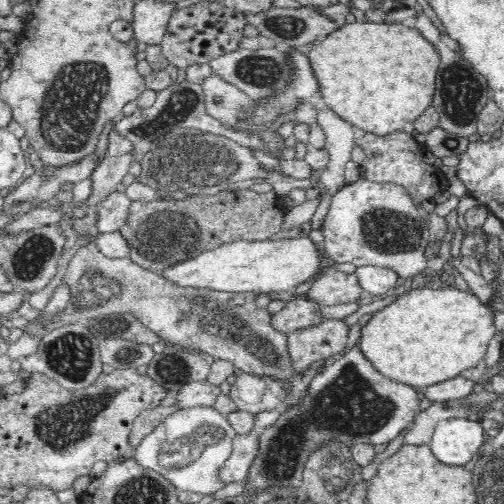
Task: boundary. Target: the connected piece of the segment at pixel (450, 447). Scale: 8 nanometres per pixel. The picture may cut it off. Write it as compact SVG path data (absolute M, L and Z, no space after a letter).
M452 417L437 424L428 446L444 465L466 466L485 442L480 417Z

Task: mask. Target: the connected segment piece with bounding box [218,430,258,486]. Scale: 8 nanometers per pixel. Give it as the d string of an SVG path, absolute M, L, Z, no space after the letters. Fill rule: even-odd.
M250 431L245 435L237 434L233 439L233 452L230 459L218 470L220 481L229 486L242 482L257 457L258 434L256 431Z

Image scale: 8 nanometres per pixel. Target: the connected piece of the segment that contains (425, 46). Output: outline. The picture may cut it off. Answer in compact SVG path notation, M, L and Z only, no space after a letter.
M360 12L356 16L358 18L355 22L342 23L324 40L307 49L309 66L317 82L317 92L338 116L362 128L367 134L386 136L404 133L432 104L440 54L414 27L409 28L399 22L362 22Z

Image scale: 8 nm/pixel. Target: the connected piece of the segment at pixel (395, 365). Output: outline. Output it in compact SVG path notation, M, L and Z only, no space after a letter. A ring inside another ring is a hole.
M418 286L416 289L411 287L406 294L397 294L394 302L370 318L362 330L358 350L383 376L401 384L415 385L416 388L430 387L449 380L449 377L456 377L468 368L480 366L494 334L494 313L470 290L462 291L452 286Z

